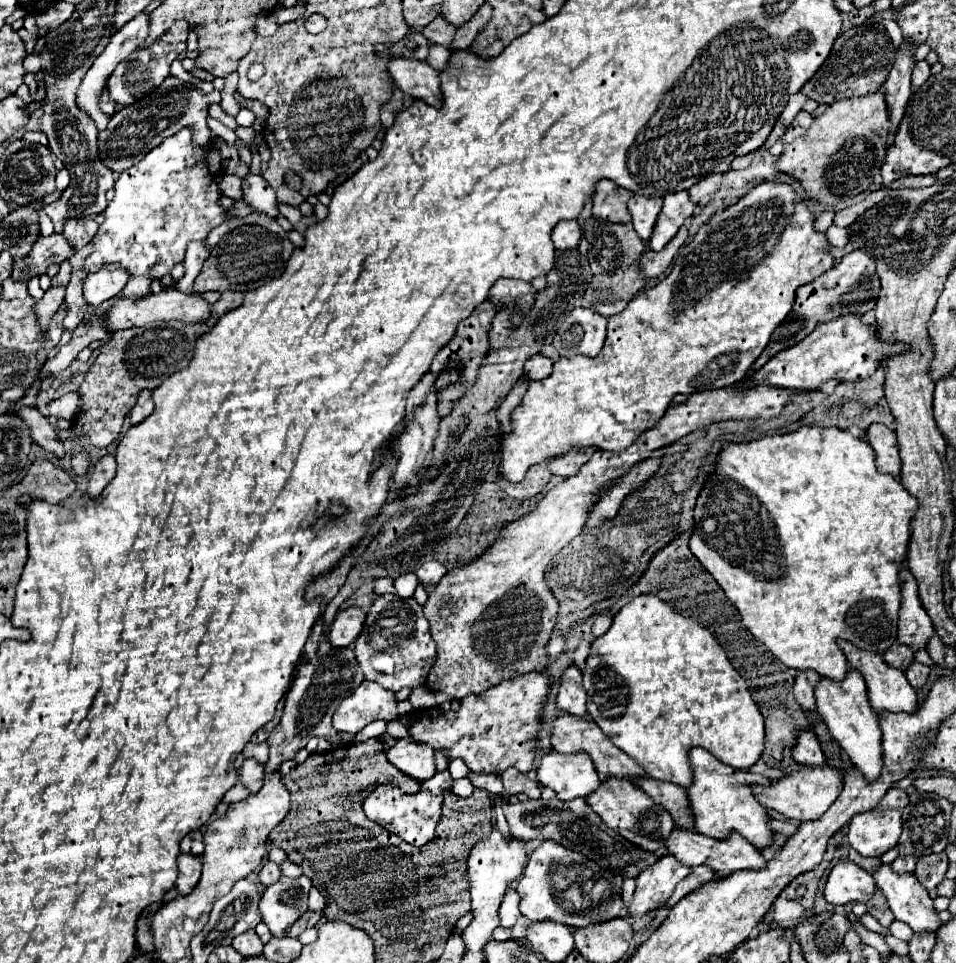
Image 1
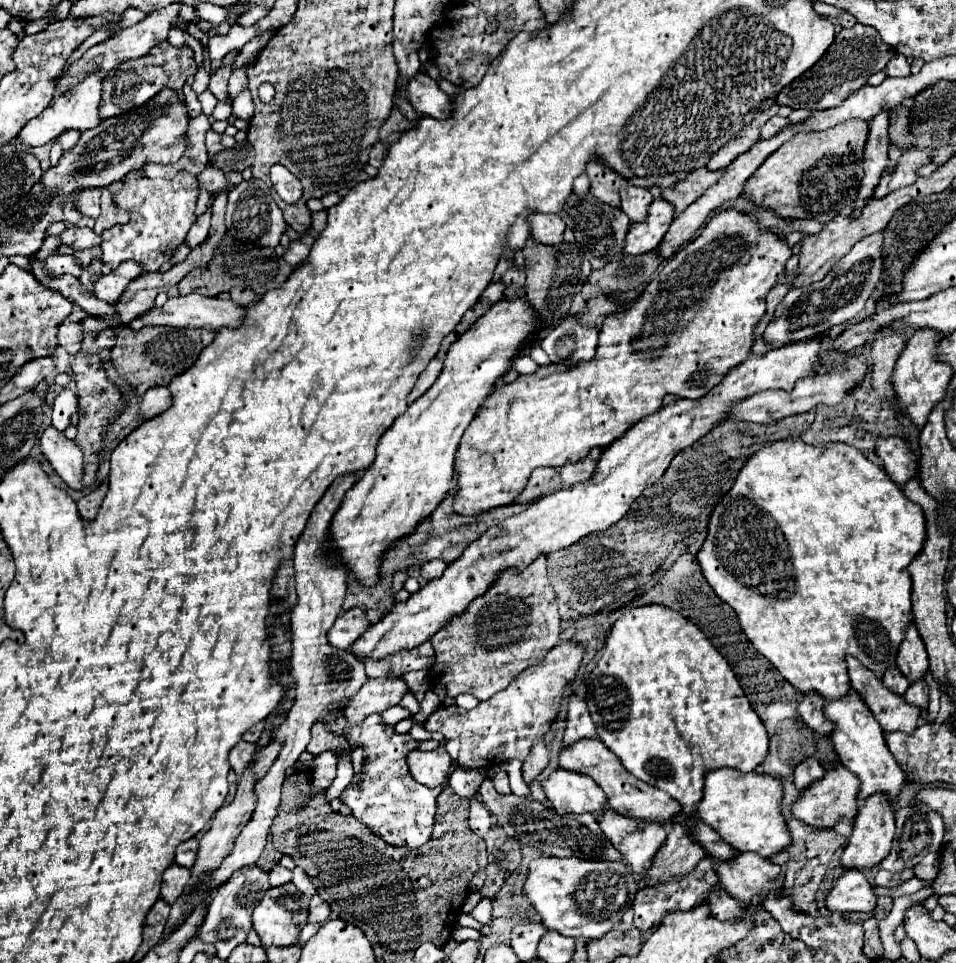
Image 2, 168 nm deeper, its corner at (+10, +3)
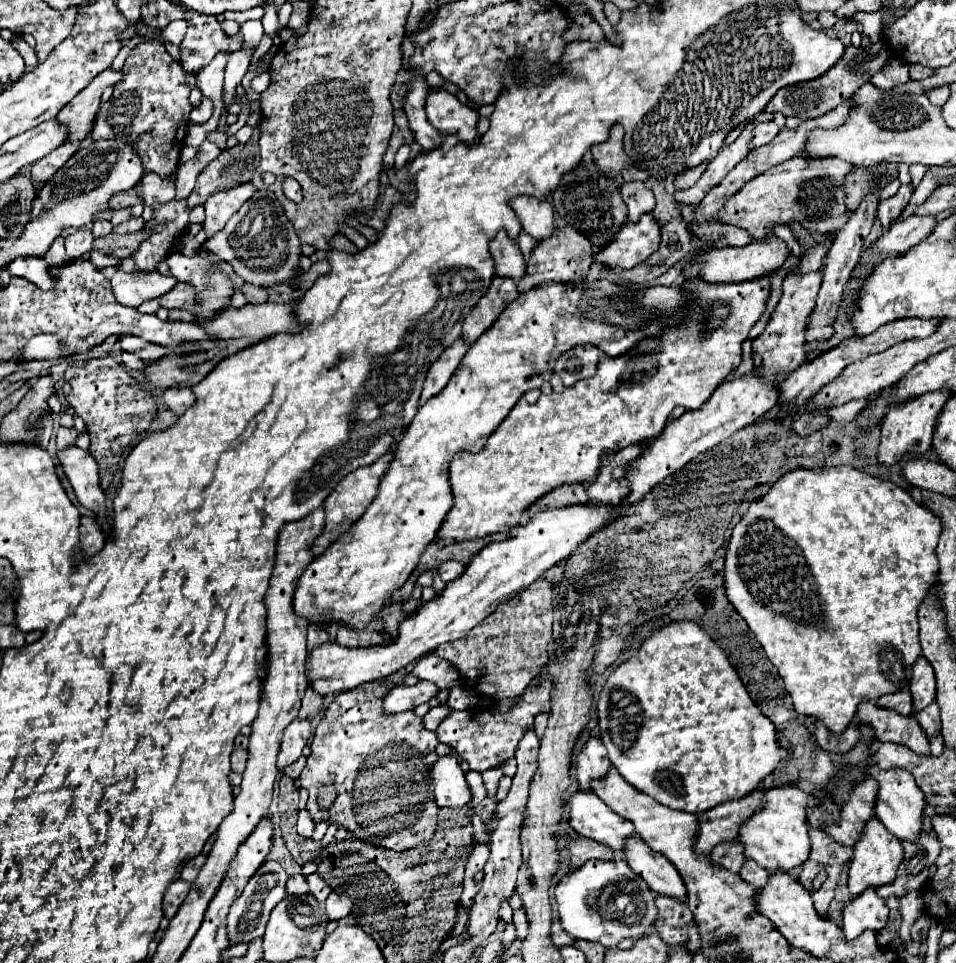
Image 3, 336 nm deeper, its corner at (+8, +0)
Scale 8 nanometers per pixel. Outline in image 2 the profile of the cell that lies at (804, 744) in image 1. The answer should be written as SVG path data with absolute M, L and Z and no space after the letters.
M808 758L794 770L794 786L796 786L796 790L802 792L810 784L814 784L814 780L822 780L824 774L826 774L826 770L820 766L820 762L816 758Z

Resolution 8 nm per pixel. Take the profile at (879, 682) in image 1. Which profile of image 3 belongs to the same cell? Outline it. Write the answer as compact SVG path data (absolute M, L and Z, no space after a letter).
M864 699L864 703L860 703L856 721L870 725L880 743L886 743L886 741L900 743L900 745L906 745L908 749L916 751L918 755L930 753L928 737L926 737L924 729L916 723L916 719L898 715L892 709L878 707L876 701L872 701L872 699Z

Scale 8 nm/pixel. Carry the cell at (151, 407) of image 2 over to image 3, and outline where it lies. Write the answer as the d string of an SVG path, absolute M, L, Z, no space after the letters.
M166 389L162 401L174 415L182 415L194 403L194 395L192 389Z

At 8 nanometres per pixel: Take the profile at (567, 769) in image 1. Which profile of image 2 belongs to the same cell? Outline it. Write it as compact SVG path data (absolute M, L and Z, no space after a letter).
M558 770L548 780L542 782L544 792L552 810L558 814L592 814L600 818L610 806L606 804L606 794L590 776L578 772Z

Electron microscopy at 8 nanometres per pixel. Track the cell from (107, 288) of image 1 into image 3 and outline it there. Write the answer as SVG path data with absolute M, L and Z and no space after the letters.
M116 271L110 281L116 301L122 305L128 305L128 307L138 307L140 303L144 303L148 299L160 297L160 295L168 293L176 283L178 283L176 277L162 275L158 271L150 271L150 273Z

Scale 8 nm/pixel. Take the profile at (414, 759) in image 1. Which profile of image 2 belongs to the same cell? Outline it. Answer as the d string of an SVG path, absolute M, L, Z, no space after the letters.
M438 746L432 752L412 750L408 754L408 766L416 782L428 788L436 788L448 782L448 776L452 772L452 758L444 746Z

